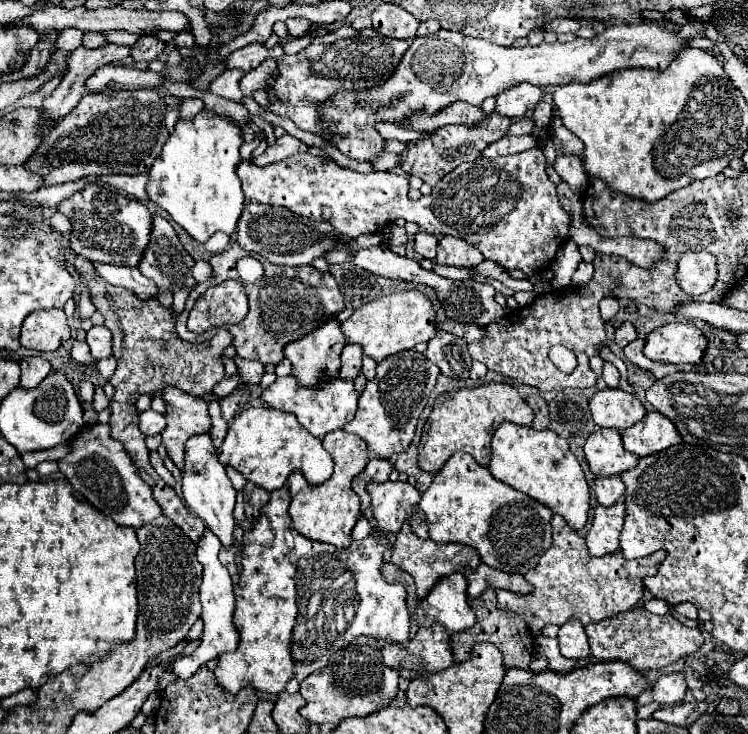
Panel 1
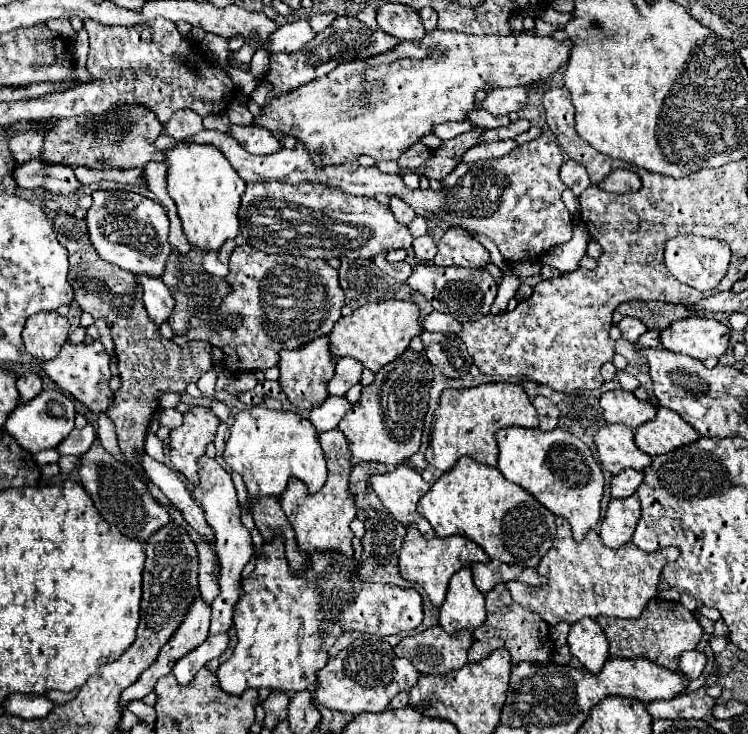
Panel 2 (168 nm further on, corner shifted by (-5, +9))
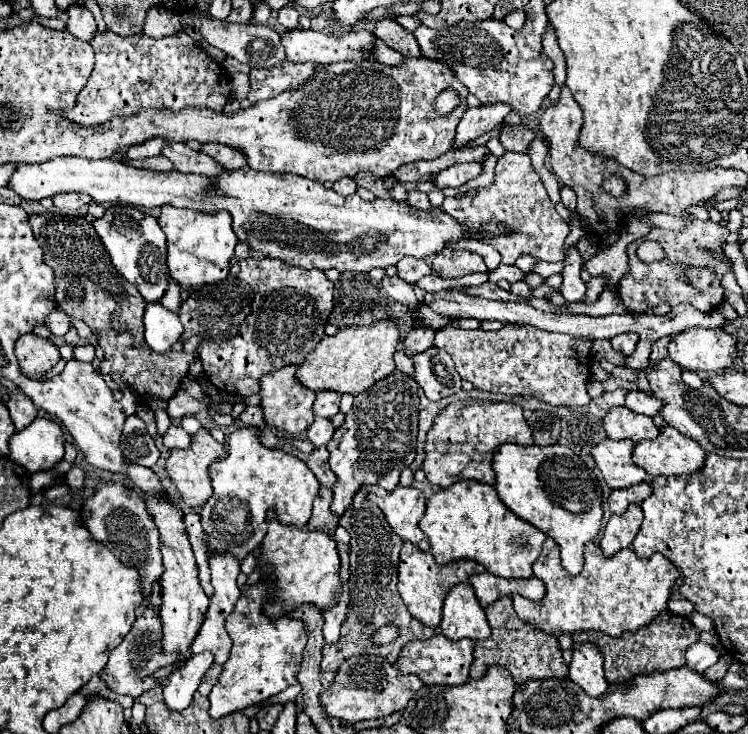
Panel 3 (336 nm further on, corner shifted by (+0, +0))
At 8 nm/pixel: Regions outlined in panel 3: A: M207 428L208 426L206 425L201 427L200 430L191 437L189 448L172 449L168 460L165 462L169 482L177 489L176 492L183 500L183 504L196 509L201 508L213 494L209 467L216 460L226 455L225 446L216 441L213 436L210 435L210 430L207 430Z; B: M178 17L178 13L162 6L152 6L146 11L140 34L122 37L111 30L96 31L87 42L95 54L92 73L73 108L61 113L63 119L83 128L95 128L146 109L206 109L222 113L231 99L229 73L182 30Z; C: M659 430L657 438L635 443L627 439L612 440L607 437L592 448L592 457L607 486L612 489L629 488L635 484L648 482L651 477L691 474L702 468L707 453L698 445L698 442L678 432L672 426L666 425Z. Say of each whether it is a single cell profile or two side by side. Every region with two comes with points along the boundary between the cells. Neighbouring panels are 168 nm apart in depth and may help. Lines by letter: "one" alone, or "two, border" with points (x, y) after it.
A: one
B: two, border (182, 31), (163, 35), (159, 38), (142, 33)
C: two, border (635, 443), (631, 459), (645, 471), (648, 478)

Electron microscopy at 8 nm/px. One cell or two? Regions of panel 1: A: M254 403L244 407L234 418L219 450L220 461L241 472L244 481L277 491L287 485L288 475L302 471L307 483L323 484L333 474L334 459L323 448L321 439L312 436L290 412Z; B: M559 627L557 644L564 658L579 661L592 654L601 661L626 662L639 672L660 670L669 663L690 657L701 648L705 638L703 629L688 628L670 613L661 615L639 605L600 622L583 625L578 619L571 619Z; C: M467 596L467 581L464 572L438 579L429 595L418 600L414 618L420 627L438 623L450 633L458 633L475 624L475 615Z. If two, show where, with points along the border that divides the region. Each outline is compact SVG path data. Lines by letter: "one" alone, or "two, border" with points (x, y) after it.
A: one
B: two, border (585, 625), (584, 630), (591, 653)
C: one

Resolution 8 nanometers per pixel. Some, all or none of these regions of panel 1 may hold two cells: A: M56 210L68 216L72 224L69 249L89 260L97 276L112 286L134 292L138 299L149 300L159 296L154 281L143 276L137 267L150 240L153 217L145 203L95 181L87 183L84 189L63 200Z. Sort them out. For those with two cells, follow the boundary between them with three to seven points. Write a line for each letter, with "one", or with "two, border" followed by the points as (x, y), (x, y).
A: two, border (92, 263), (122, 263), (136, 267)

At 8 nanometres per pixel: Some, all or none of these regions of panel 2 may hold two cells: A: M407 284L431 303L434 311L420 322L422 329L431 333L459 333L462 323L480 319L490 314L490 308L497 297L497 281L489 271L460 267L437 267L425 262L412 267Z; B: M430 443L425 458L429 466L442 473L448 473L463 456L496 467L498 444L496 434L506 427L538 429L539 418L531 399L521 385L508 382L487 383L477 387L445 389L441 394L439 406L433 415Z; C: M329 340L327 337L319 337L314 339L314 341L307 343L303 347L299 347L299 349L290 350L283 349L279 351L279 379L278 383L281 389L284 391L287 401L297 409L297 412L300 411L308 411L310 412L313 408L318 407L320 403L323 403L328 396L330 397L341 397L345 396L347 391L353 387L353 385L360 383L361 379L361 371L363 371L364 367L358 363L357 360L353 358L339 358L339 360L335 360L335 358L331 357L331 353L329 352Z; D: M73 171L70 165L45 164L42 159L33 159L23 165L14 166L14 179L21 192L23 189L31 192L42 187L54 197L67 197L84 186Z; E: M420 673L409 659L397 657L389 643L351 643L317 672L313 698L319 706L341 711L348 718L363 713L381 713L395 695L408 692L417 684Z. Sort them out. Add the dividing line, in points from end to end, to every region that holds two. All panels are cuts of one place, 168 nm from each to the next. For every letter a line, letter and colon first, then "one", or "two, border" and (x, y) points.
A: two, border (434, 311), (447, 312), (461, 324)
B: one
C: two, border (336, 360), (332, 376), (325, 386), (328, 395)
D: one
E: one

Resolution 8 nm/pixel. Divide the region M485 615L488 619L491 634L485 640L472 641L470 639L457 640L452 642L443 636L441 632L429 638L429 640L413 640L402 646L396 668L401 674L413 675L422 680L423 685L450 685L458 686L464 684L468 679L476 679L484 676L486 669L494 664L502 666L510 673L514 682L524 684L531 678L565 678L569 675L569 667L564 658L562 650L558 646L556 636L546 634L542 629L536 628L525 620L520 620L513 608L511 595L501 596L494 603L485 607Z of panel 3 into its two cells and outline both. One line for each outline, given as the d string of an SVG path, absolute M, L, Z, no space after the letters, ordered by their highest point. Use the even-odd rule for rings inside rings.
M511 595L501 596L494 603L486 606L485 615L491 634L485 640L475 641L469 679L484 676L486 669L494 664L507 670L516 685L524 684L531 678L565 678L569 675L569 667L562 658L562 650L558 646L556 636L548 635L534 624L520 620L514 611Z
M438 632L429 640L413 640L404 644L395 666L401 674L418 677L423 685L458 686L469 679L474 647L475 641L464 638L452 642Z

